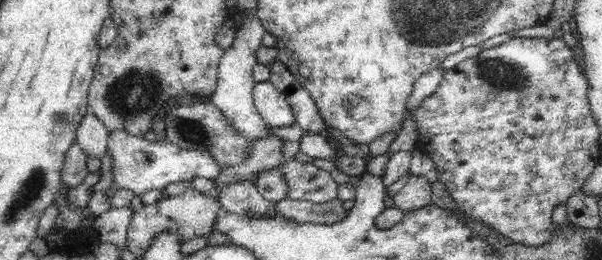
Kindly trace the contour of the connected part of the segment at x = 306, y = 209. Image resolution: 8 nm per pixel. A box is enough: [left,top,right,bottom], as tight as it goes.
[272,197,346,224]

